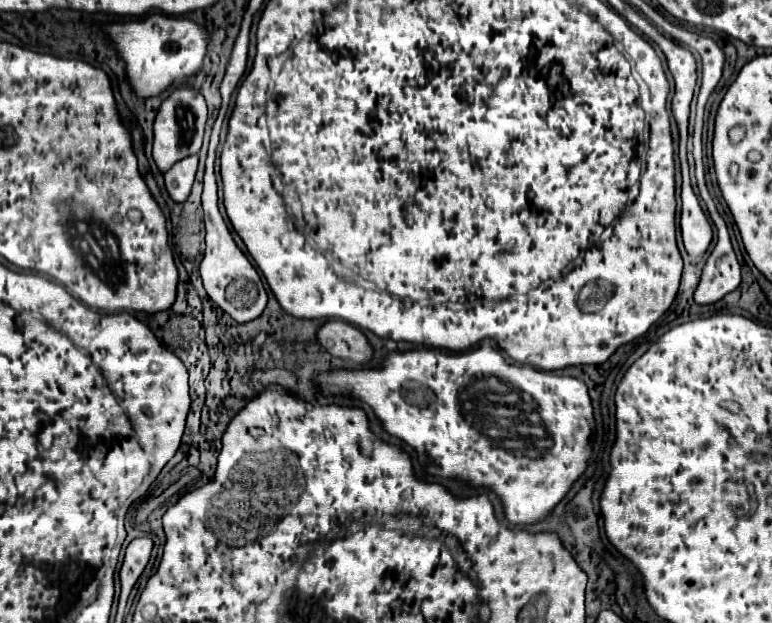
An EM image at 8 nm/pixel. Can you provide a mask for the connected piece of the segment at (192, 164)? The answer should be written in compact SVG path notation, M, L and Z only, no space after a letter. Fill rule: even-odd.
M197 154L185 156L183 160L175 162L165 172L165 186L175 202L187 200L191 186L193 186L193 180L195 180L195 172L197 172Z

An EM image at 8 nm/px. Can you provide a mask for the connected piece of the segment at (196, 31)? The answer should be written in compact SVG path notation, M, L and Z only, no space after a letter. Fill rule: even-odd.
M151 14L141 22L123 22L103 26L113 40L127 66L127 76L137 96L159 96L169 84L183 82L187 76L199 70L205 56L205 32L187 18L171 18Z

